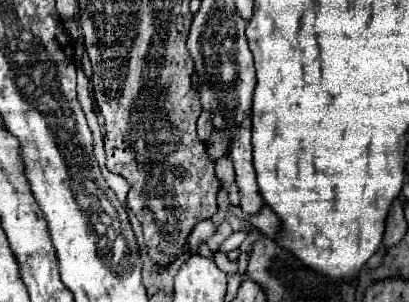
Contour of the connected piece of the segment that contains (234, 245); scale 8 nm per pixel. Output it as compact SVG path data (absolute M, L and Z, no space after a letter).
M240 231L240 233L232 233L220 247L218 247L218 253L230 253L234 249L238 249L238 245L246 239L246 231Z

